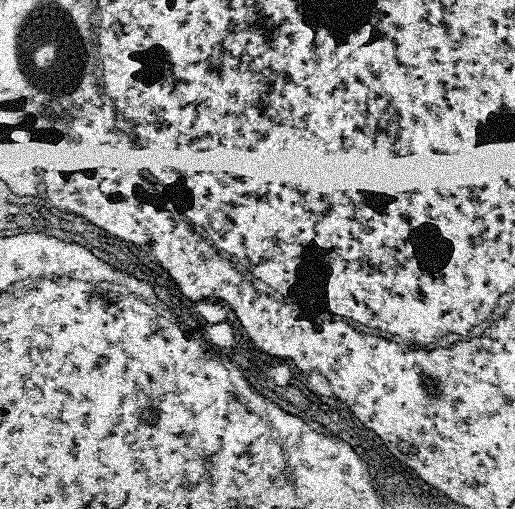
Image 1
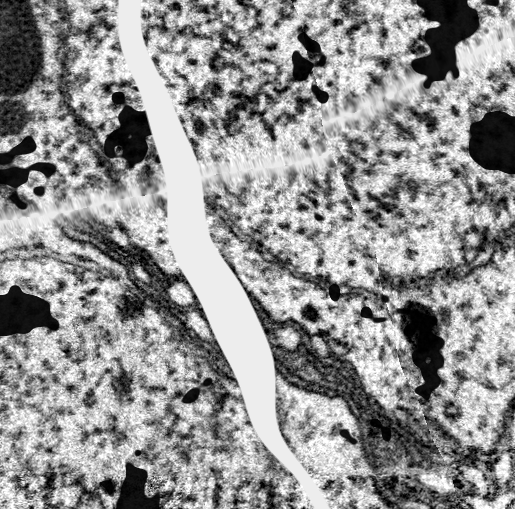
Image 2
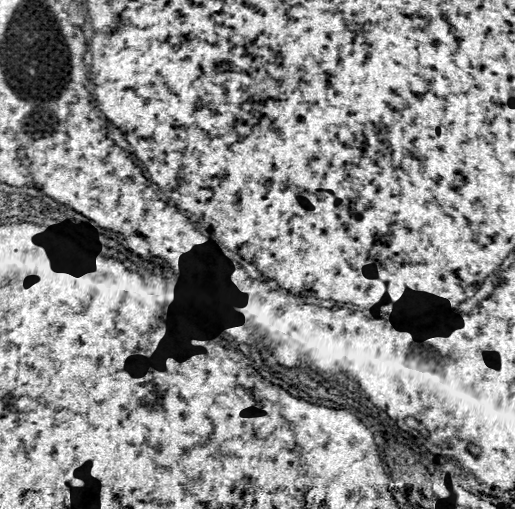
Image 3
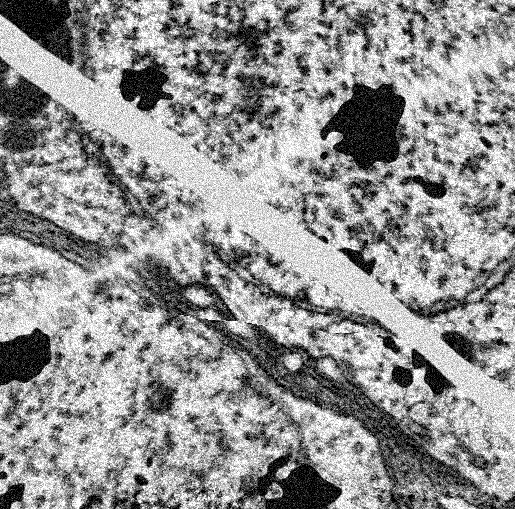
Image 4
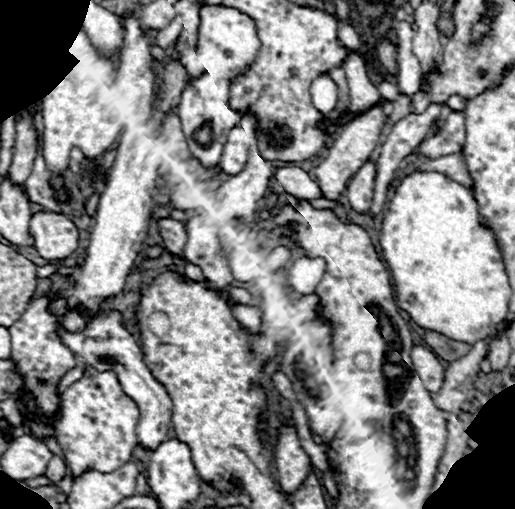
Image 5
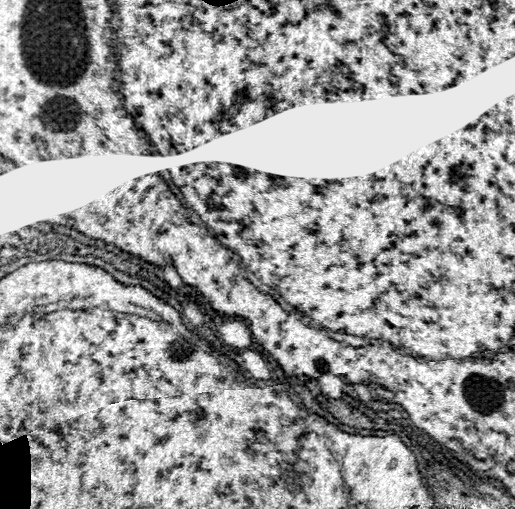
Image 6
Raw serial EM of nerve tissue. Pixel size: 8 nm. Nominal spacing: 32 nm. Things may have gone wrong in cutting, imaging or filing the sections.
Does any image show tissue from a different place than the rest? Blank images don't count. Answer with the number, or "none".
5

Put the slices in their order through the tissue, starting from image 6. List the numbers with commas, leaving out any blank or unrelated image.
6, 2, 3, 4, 1

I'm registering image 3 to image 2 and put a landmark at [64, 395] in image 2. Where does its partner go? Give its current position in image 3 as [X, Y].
[96, 410]

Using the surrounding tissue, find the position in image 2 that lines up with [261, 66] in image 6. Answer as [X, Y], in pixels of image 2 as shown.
[232, 67]

